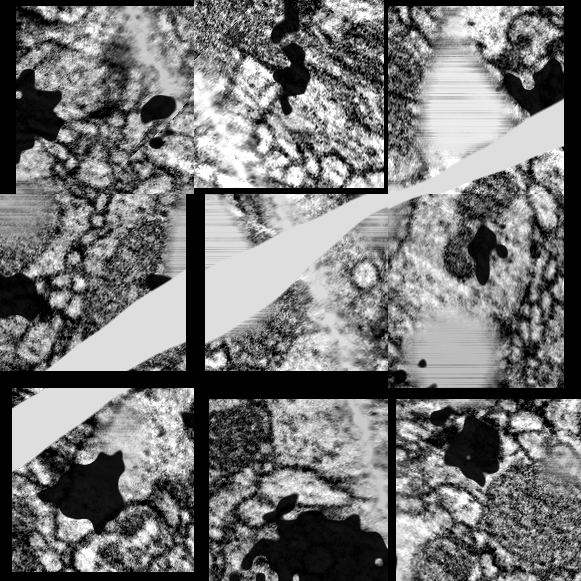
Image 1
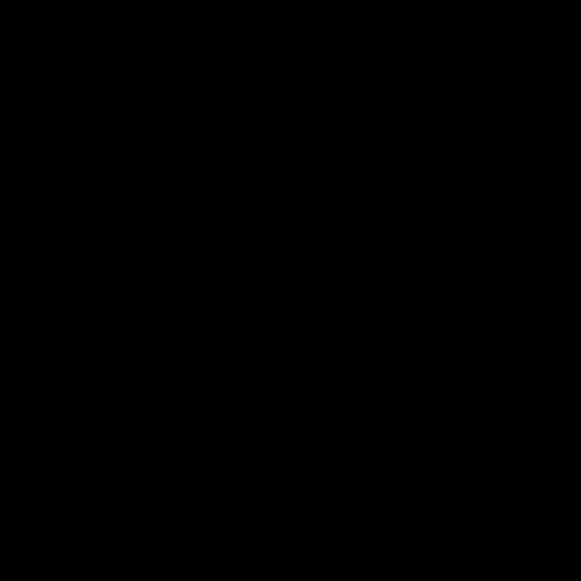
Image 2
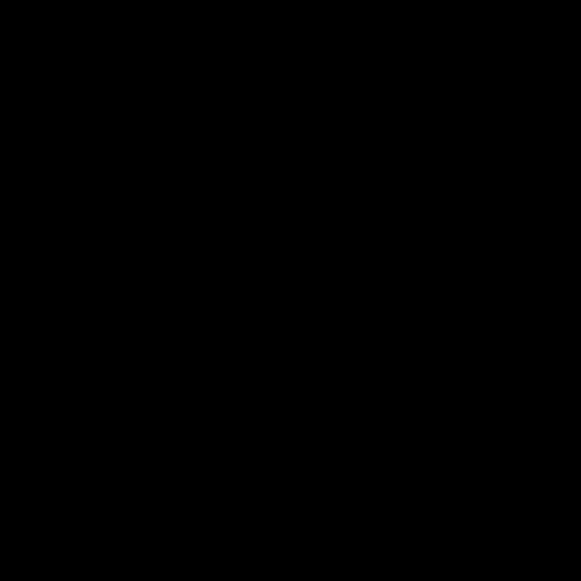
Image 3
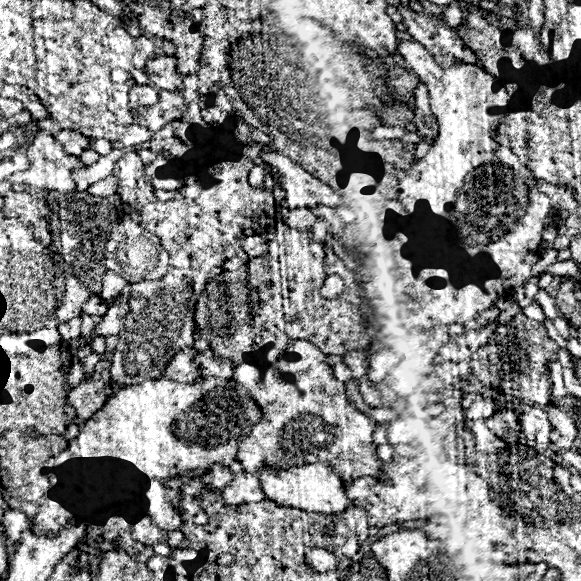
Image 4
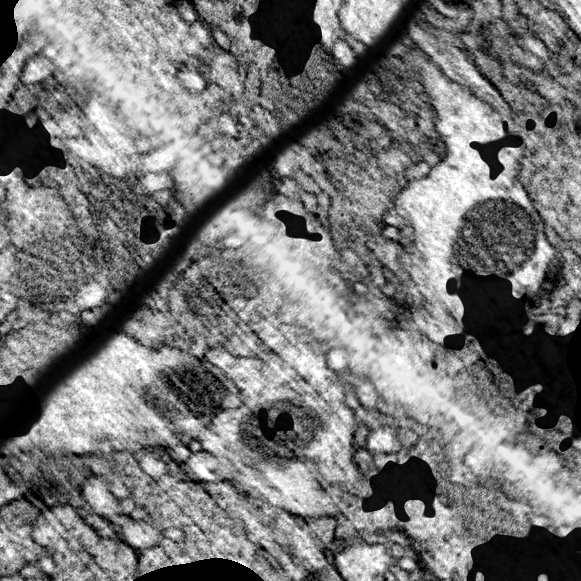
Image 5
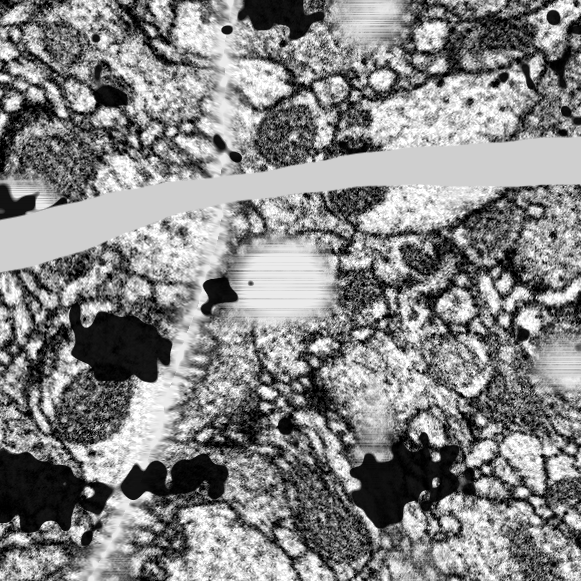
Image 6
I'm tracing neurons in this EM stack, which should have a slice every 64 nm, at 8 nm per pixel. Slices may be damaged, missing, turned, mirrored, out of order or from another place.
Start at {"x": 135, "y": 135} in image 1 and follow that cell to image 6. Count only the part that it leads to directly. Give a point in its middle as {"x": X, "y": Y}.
{"x": 449, "y": 524}

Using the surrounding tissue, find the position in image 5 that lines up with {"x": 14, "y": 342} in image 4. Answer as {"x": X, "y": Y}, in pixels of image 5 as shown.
{"x": 34, "y": 318}

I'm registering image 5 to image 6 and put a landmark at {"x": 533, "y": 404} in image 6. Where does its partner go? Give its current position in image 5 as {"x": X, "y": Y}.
{"x": 96, "y": 208}

